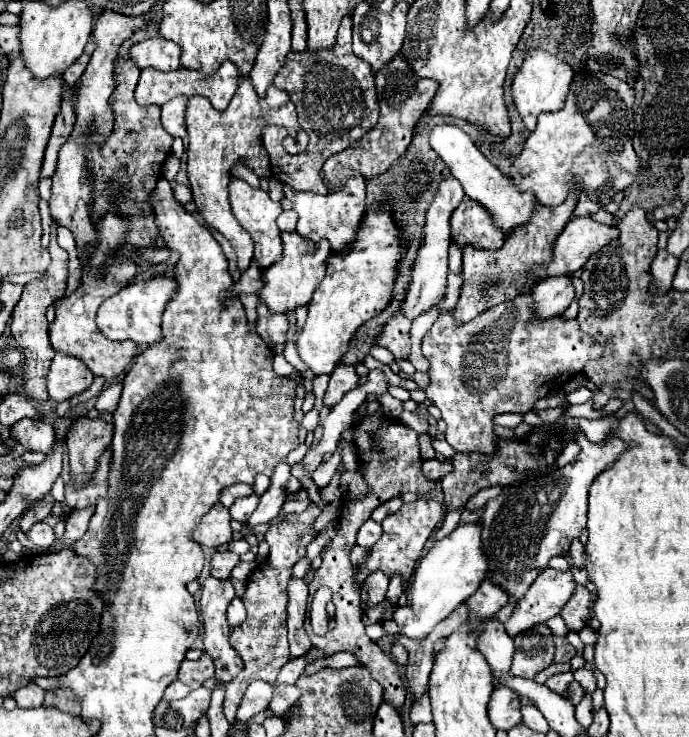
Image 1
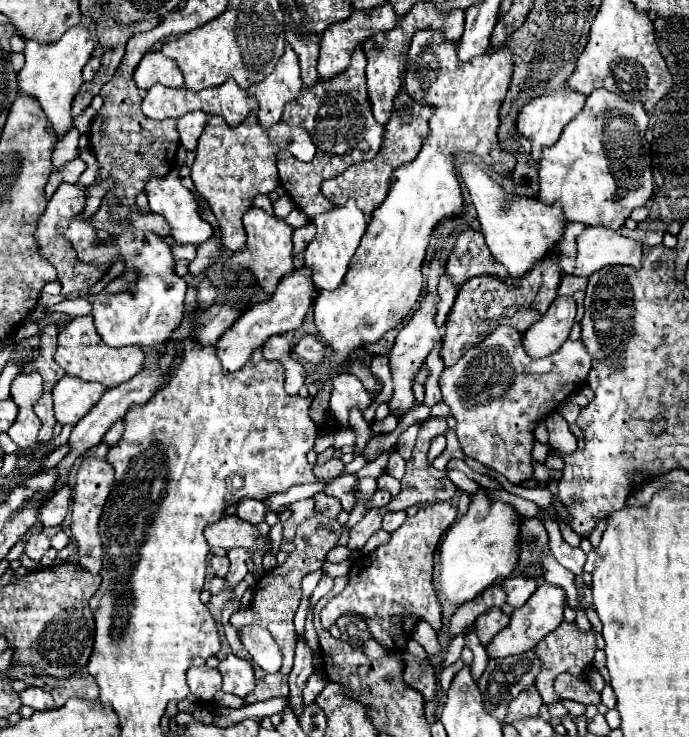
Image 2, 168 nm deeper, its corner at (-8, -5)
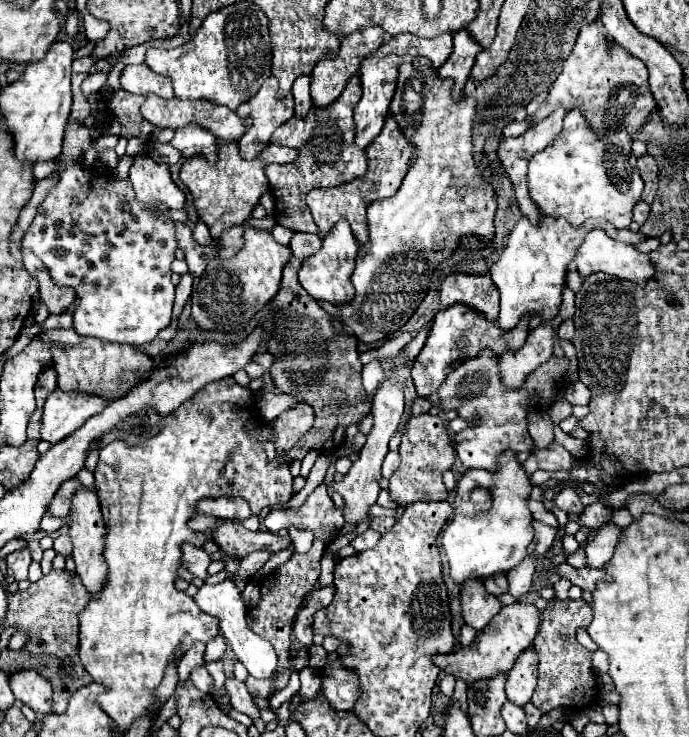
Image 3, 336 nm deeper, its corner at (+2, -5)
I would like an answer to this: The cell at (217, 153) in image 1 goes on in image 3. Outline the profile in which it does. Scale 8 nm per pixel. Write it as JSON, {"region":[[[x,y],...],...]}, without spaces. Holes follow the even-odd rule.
{"region":[[[220,140],[216,162],[210,162],[198,154],[198,156],[194,156],[182,164],[180,180],[190,190],[192,198],[194,198],[194,206],[198,210],[198,216],[208,224],[214,240],[218,240],[224,230],[242,224],[250,216],[250,212],[258,204],[260,196],[268,190],[268,178],[264,174],[264,168],[272,162],[278,162],[280,156],[292,158],[292,150],[286,146],[268,144],[262,154],[258,156],[258,158],[268,158],[268,160],[258,160],[258,158],[256,160],[244,160],[238,154],[236,142],[234,144],[222,144],[222,140]]]}

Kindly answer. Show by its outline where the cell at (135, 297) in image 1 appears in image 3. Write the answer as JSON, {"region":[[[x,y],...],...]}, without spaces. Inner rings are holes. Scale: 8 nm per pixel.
{"region":[[[58,158],[56,160],[56,168],[60,170],[60,182],[58,186],[46,196],[46,200],[40,204],[38,208],[38,214],[34,218],[34,222],[30,224],[30,228],[26,230],[24,238],[22,238],[22,246],[30,248],[44,264],[46,268],[50,270],[54,282],[58,286],[70,286],[76,290],[76,296],[80,296],[80,304],[74,308],[74,330],[80,334],[80,336],[94,336],[94,338],[100,338],[100,340],[106,340],[106,342],[122,342],[122,344],[130,344],[130,346],[142,346],[146,342],[152,342],[156,338],[156,334],[160,330],[164,330],[170,320],[172,320],[172,304],[174,304],[174,284],[170,282],[170,264],[174,260],[174,252],[178,248],[176,244],[176,236],[174,236],[174,220],[170,216],[152,216],[152,210],[158,208],[158,210],[166,210],[164,204],[160,202],[154,202],[154,204],[140,204],[136,202],[134,198],[134,190],[132,190],[132,184],[130,180],[118,180],[114,176],[108,176],[108,174],[100,174],[98,170],[94,168],[84,168],[82,166],[82,160],[70,160],[66,162],[66,166],[62,168],[62,160]]]}

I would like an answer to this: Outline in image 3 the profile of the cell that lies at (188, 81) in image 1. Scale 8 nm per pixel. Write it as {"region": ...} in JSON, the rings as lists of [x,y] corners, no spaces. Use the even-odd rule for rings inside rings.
{"region":[[[148,94],[146,102],[140,108],[140,114],[148,122],[152,122],[154,126],[160,126],[160,128],[180,128],[190,122],[196,122],[196,124],[204,126],[206,130],[210,130],[218,140],[240,140],[240,136],[246,132],[246,126],[248,126],[248,122],[246,122],[248,118],[240,118],[234,110],[230,110],[226,106],[208,104],[208,100],[178,100],[178,98],[162,100],[160,96]]]}

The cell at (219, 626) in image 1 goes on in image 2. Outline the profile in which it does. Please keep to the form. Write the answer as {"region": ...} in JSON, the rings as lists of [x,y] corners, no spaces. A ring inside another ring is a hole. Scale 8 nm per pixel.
{"region":[[[228,654],[220,662],[218,670],[224,678],[224,686],[222,686],[224,692],[244,698],[254,690],[254,670],[246,660],[236,658],[234,654]]]}

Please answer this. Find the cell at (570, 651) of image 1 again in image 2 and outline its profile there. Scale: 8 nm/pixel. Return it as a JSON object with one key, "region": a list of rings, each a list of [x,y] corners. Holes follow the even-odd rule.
{"region":[[[566,620],[536,646],[536,656],[542,662],[542,670],[536,678],[536,688],[538,688],[544,704],[554,704],[560,700],[560,696],[556,696],[556,692],[552,690],[554,678],[562,672],[582,676],[582,672],[594,662],[594,652],[596,652],[596,632],[594,630],[580,632],[576,622],[566,622]]]}

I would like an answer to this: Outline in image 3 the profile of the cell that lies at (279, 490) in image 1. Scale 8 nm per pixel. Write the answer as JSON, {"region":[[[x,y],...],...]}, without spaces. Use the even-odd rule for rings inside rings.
{"region":[[[224,580],[215,585],[204,584],[198,594],[194,596],[194,602],[200,606],[202,612],[212,614],[220,622],[220,634],[226,638],[230,648],[234,650],[236,658],[248,668],[248,672],[254,678],[270,678],[276,670],[276,652],[268,640],[262,640],[256,632],[252,632],[246,624],[246,604],[236,589],[234,580]]]}

